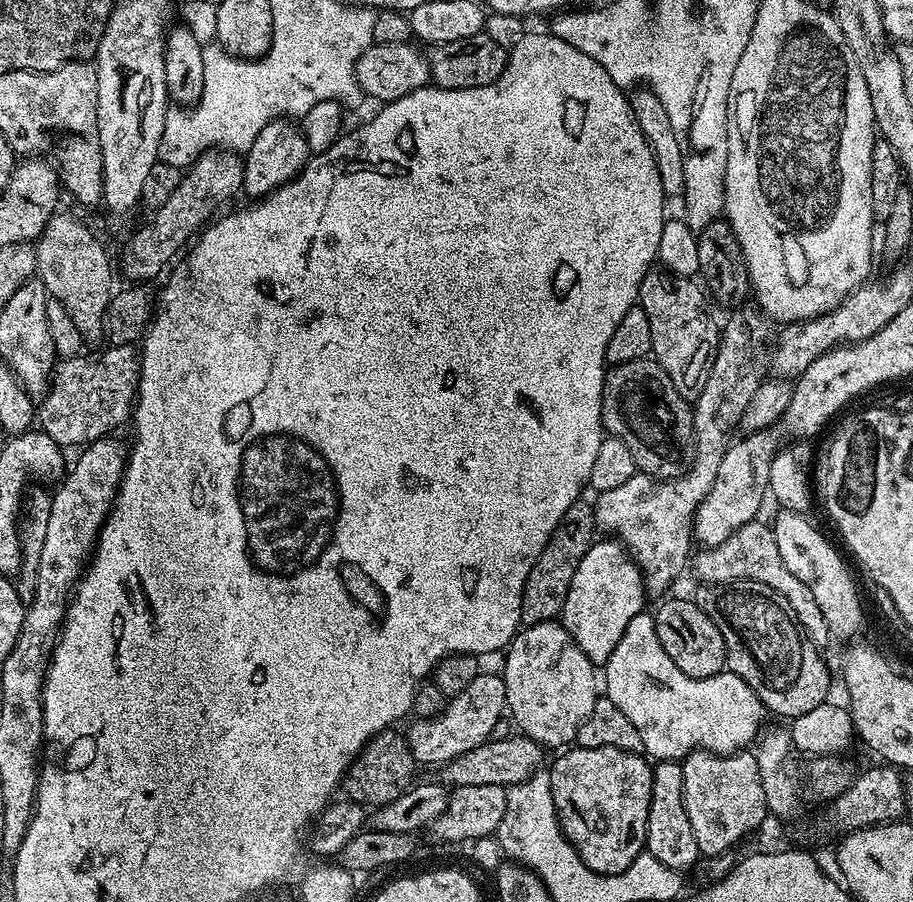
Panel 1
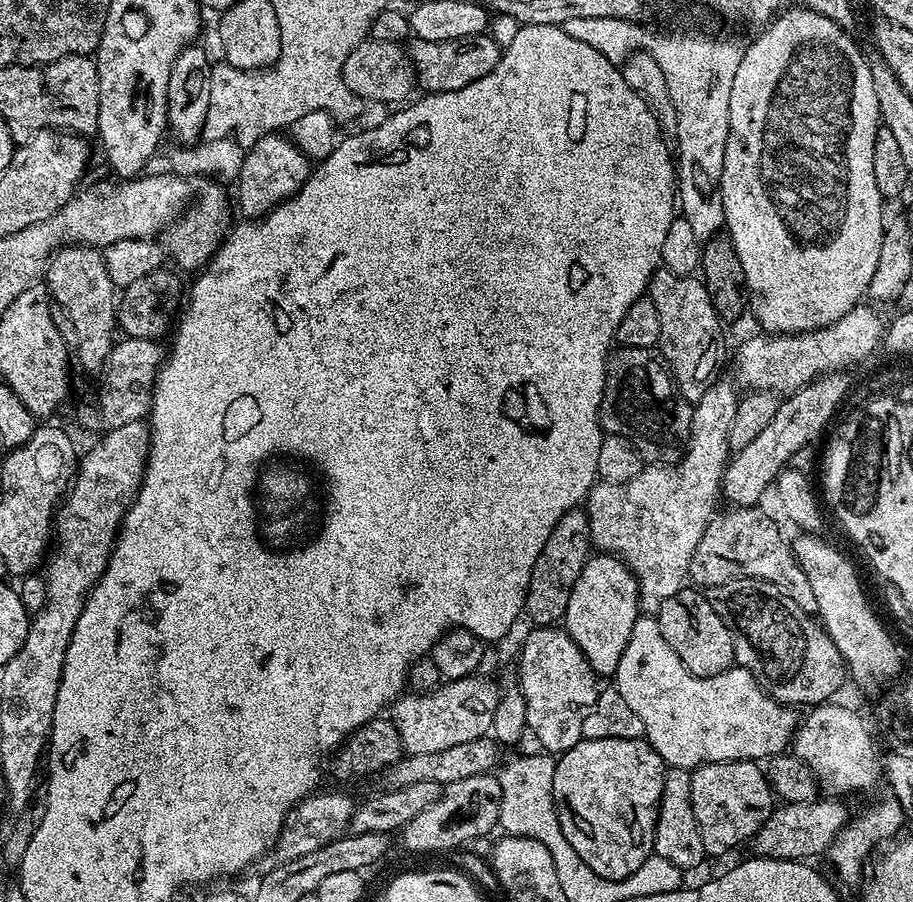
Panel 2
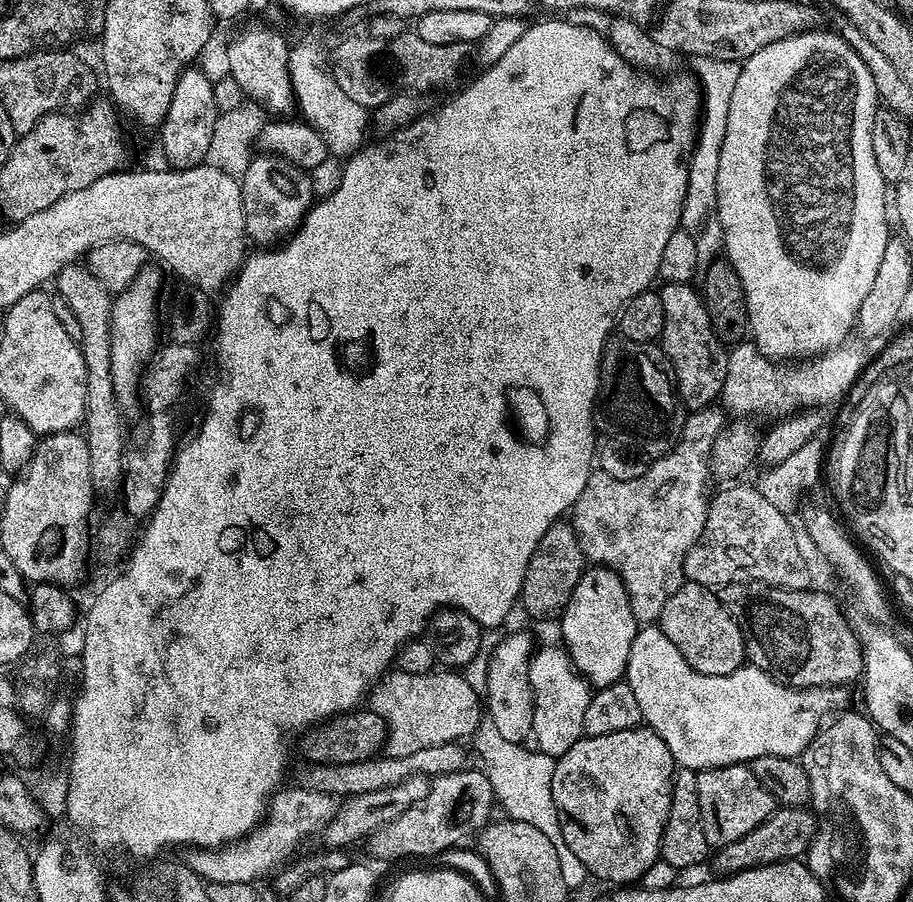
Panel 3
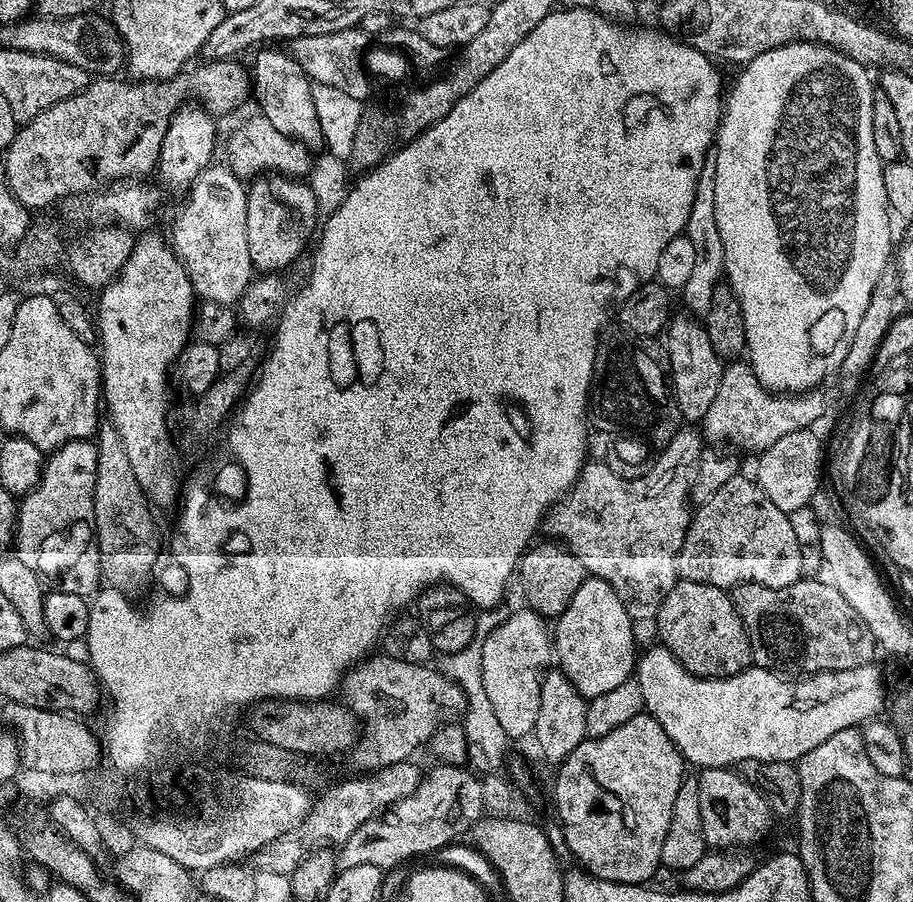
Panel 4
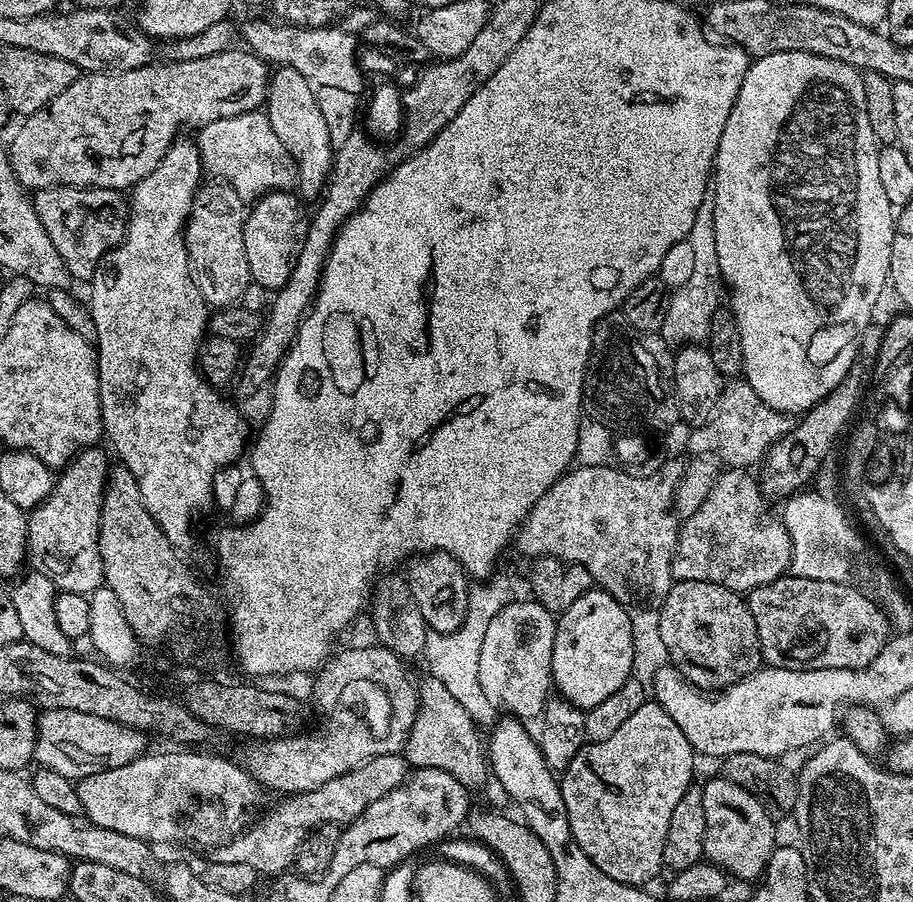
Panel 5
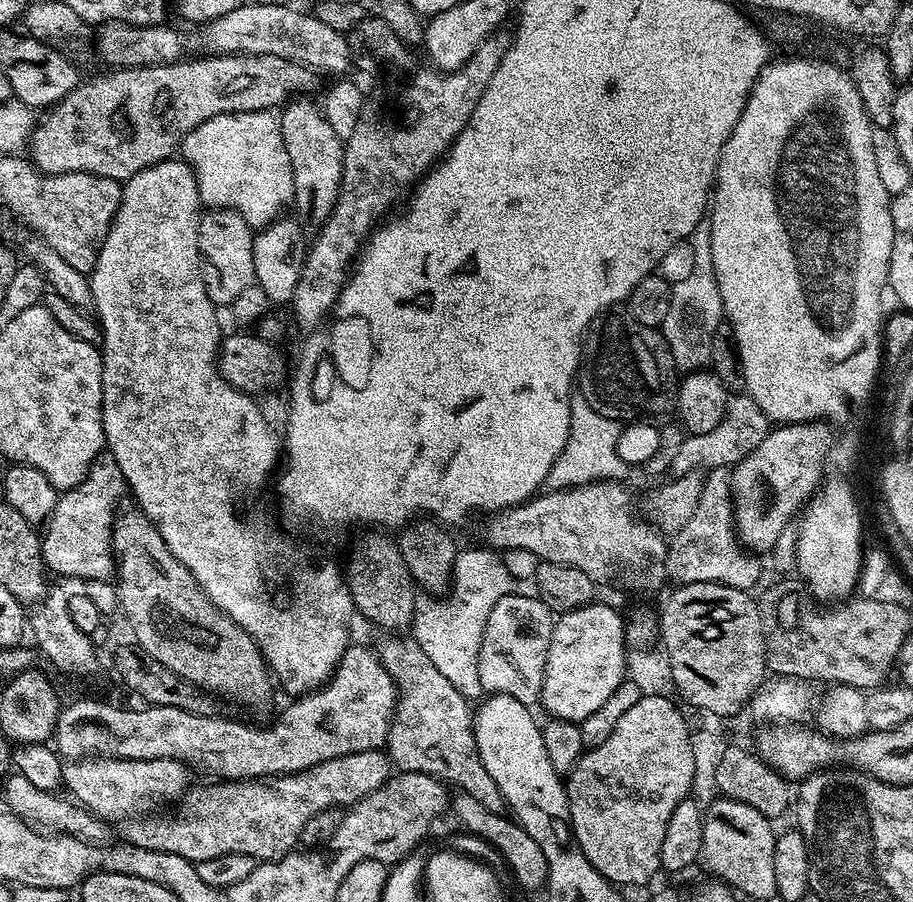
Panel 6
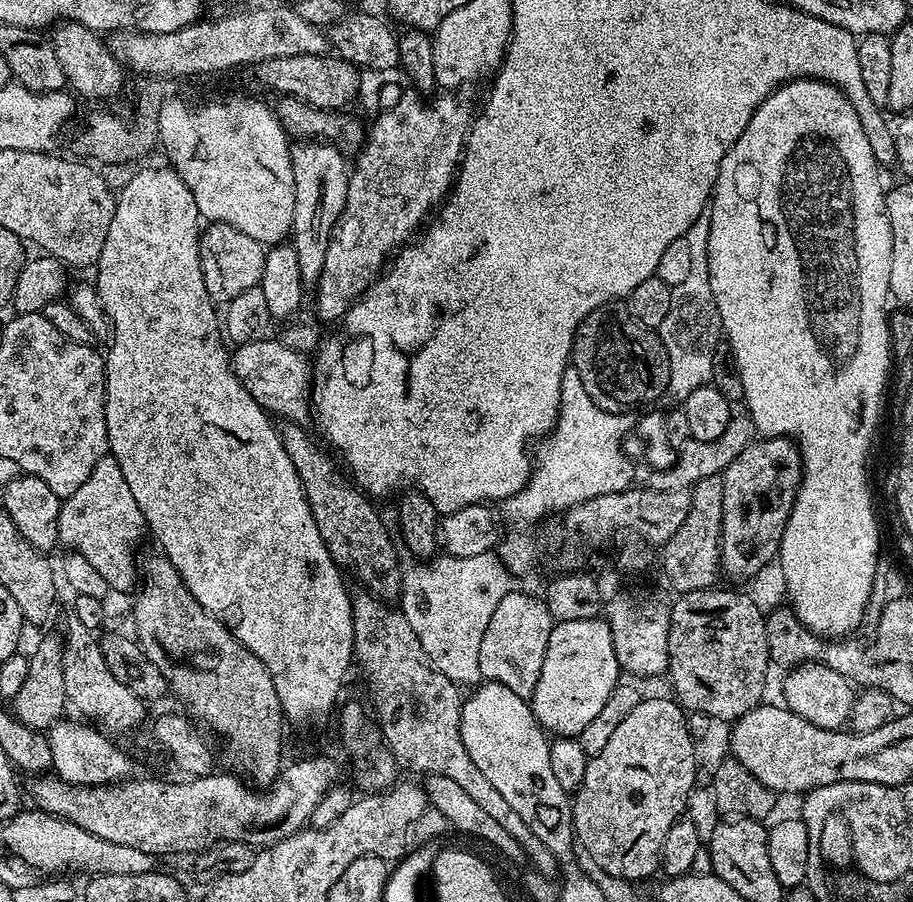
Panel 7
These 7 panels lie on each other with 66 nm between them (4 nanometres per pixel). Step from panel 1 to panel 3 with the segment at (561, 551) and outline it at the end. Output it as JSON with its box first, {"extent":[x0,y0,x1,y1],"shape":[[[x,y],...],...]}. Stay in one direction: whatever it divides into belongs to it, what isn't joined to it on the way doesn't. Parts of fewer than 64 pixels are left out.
{"extent":[519,518,586,617],"shape":[[[561,518],[542,534],[542,542],[538,542],[538,550],[530,558],[526,566],[526,578],[522,582],[519,603],[532,616],[559,617],[570,602],[570,594],[574,594],[574,586],[578,586],[578,578],[582,578],[586,567],[586,557],[576,537],[576,531],[567,519]]]}

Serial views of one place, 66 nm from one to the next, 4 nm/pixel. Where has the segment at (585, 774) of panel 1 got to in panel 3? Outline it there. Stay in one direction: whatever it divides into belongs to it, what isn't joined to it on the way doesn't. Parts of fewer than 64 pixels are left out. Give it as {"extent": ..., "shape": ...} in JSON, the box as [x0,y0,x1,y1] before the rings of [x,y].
{"extent":[552,726,674,886],"shape":[[[641,726],[630,730],[618,730],[614,734],[602,734],[601,736],[584,736],[566,754],[558,757],[554,766],[554,778],[552,779],[552,793],[554,794],[554,806],[560,815],[560,829],[562,838],[566,838],[566,846],[582,862],[585,873],[597,876],[600,880],[609,880],[612,886],[632,886],[643,881],[644,875],[654,866],[654,862],[660,859],[660,843],[662,842],[662,830],[666,826],[666,818],[670,814],[670,794],[672,793],[672,778],[674,775],[674,761],[670,750],[666,750],[666,742],[658,738],[653,728]]]}

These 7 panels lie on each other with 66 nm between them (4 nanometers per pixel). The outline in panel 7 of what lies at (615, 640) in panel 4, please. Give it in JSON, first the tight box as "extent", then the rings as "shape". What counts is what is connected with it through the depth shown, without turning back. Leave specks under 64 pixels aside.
{"extent":[530,618,622,738],"shape":[[[582,618],[553,623],[545,657],[542,660],[541,673],[530,697],[532,713],[545,733],[556,738],[579,737],[580,732],[586,730],[586,725],[602,711],[602,706],[606,706],[606,698],[610,698],[610,694],[621,680],[622,669],[614,652],[614,641],[607,619]]]}

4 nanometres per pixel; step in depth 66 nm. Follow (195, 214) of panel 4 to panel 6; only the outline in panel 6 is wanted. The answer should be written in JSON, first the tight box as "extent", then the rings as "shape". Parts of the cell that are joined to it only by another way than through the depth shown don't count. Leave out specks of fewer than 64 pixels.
{"extent":[198,208,254,306],"shape":[[[214,208],[205,211],[198,226],[198,248],[206,290],[213,304],[230,306],[242,290],[254,283],[254,230],[233,208]]]}

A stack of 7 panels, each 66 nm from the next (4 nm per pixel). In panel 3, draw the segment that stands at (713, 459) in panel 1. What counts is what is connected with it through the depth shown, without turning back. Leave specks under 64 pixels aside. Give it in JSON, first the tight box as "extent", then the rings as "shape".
{"extent":[570,406,725,625],"shape":[[[709,406],[689,411],[684,417],[680,441],[666,455],[653,459],[643,472],[627,480],[619,480],[599,470],[593,471],[582,494],[578,494],[576,505],[570,510],[570,523],[585,557],[593,565],[609,568],[620,575],[628,591],[637,625],[655,625],[662,614],[662,606],[666,606],[666,602],[670,602],[672,595],[686,582],[684,559],[690,546],[698,542],[702,526],[706,526],[712,447],[714,438],[718,438],[725,423],[725,413],[719,407]]]}

